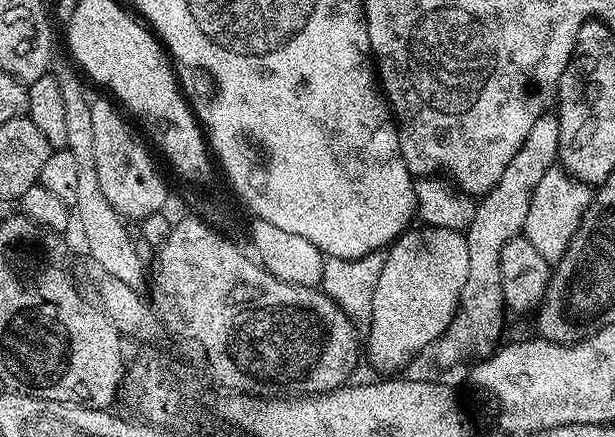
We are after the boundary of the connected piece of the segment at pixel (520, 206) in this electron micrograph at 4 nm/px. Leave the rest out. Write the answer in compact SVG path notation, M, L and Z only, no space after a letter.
M556 116L541 117L535 127L531 127L527 139L523 139L519 151L515 151L511 163L507 163L503 175L499 175L499 183L495 183L495 187L491 187L491 191L476 202L471 223L464 230L467 239L467 283L463 283L461 288L461 302L453 322L435 342L439 364L457 365L473 356L484 359L494 352L493 341L502 340L501 328L505 325L507 306L500 283L500 256L509 240L522 236L531 195L535 195L539 179L543 179L543 175L547 175L547 171L558 164L558 147L559 123Z

